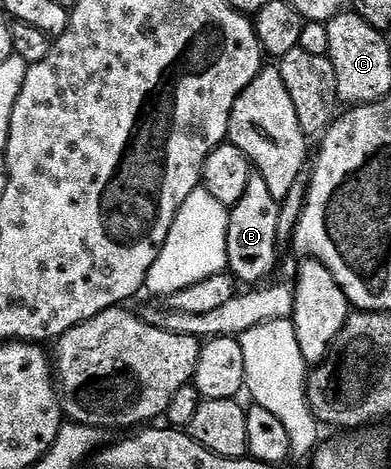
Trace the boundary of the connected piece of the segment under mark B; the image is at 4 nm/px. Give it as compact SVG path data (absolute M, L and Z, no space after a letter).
M253 173L245 185L245 197L230 208L227 216L227 271L236 284L259 285L275 265L275 253L279 234L279 209L281 203L271 196L265 181L257 173Z

